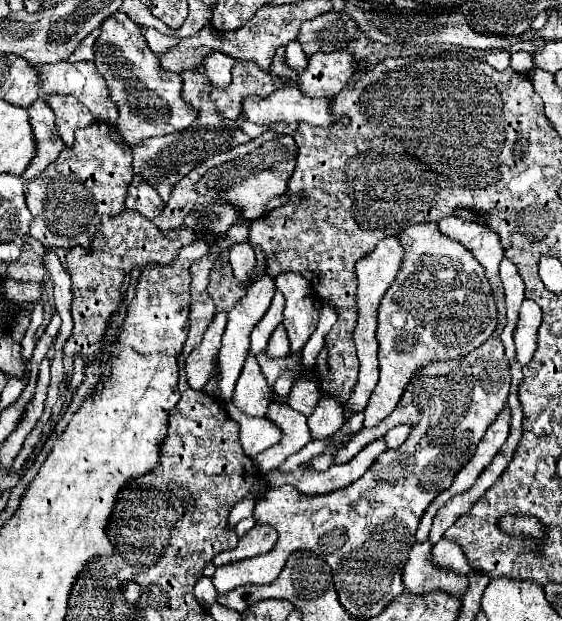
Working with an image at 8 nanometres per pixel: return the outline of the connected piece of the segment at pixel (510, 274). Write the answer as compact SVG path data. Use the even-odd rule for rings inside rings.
M509 259L501 261L501 281L503 281L503 289L505 289L505 303L507 303L507 325L505 325L503 333L501 333L501 341L505 345L505 355L507 355L507 361L511 365L513 399L517 399L517 389L519 389L519 383L521 383L523 375L521 375L521 365L515 359L513 331L517 327L519 307L521 307L521 303L525 299L525 285L523 285L519 273L517 273L517 267Z

